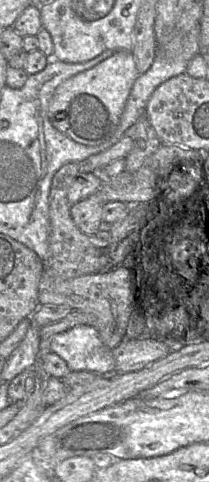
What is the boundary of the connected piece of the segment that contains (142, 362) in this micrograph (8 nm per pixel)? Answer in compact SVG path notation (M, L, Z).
M158 338L124 339L113 350L115 373L139 371L166 357L173 349Z

